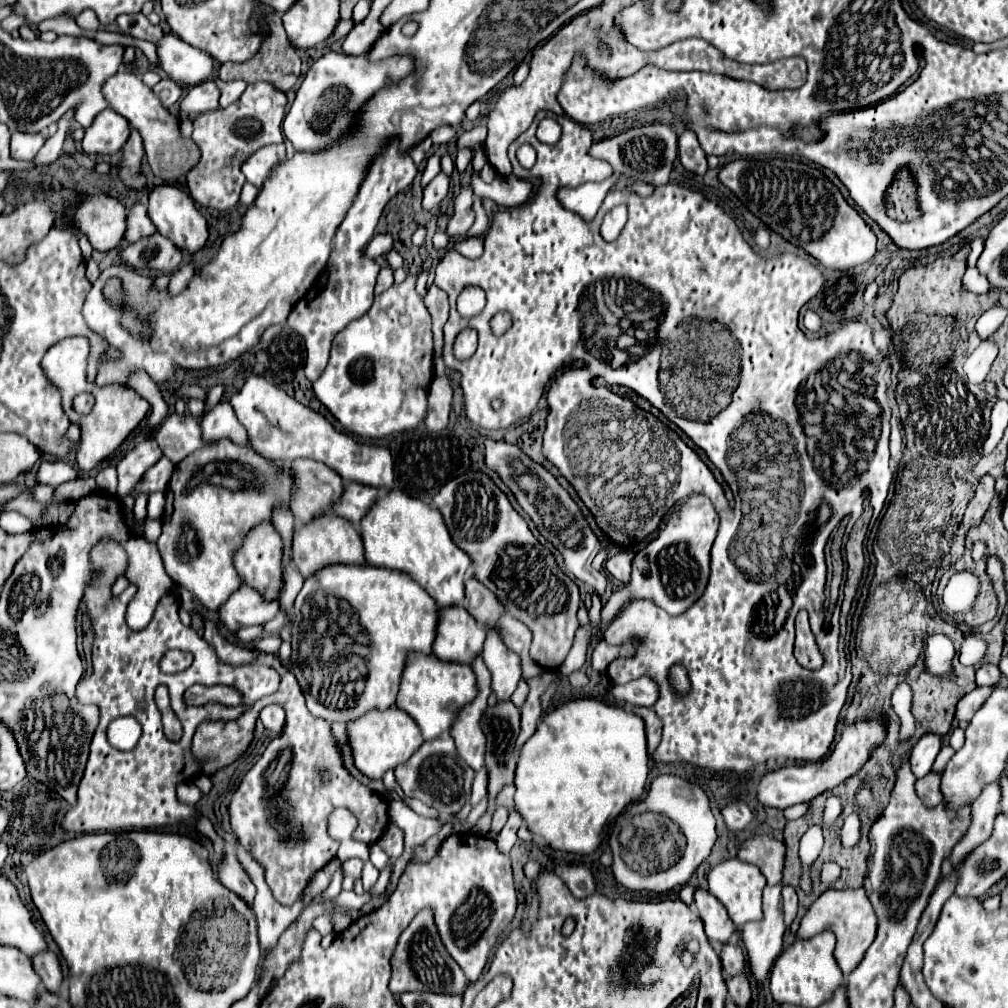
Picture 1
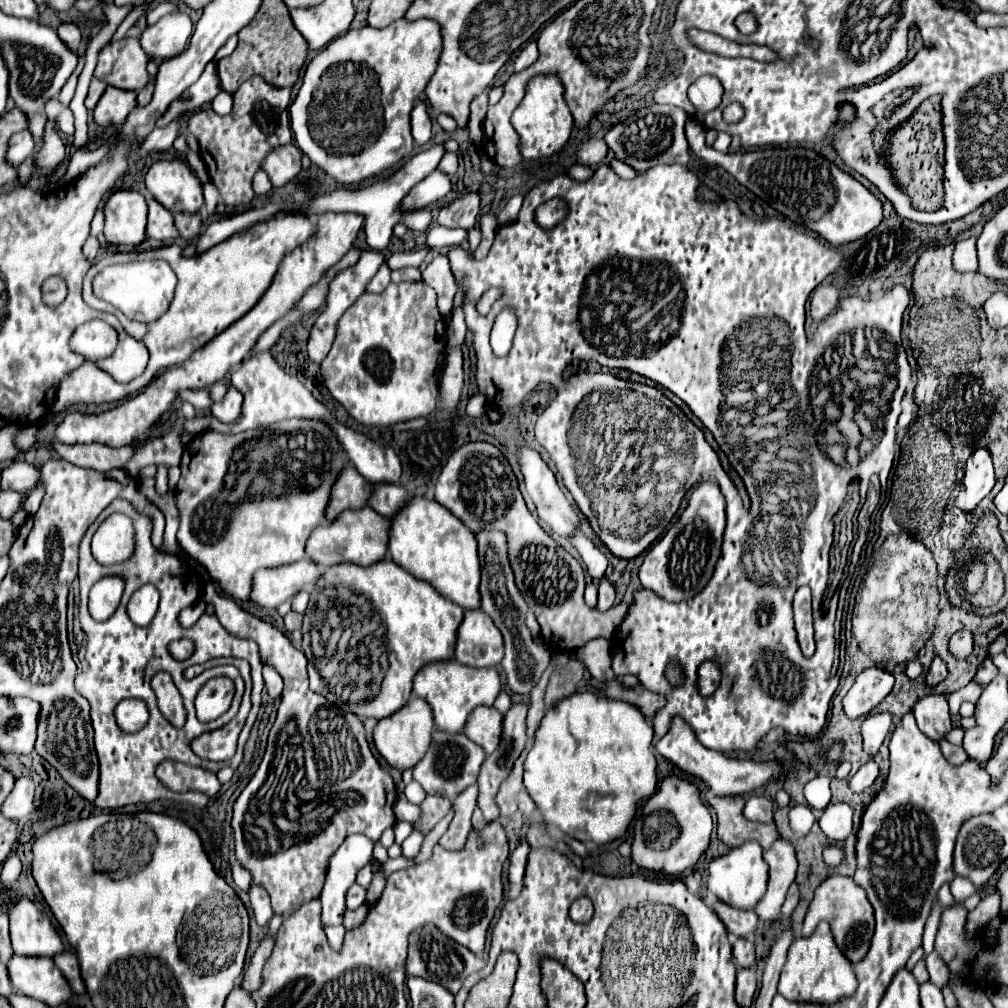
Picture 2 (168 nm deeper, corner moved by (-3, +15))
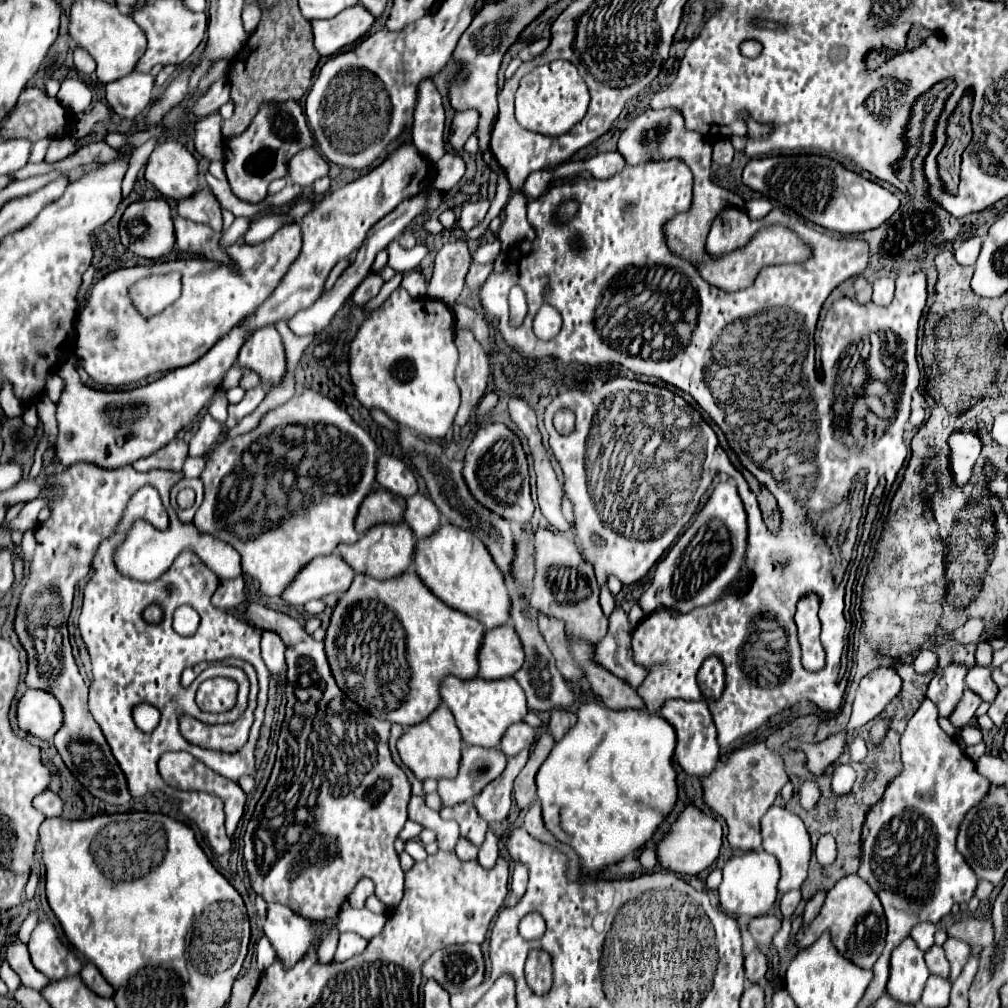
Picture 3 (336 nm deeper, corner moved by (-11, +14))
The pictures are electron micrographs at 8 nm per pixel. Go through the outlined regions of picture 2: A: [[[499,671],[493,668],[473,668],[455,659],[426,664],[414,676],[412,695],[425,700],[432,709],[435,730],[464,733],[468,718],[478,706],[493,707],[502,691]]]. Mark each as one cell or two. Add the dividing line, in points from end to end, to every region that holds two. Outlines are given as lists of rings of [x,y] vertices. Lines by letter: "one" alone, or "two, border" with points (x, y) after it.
A: one

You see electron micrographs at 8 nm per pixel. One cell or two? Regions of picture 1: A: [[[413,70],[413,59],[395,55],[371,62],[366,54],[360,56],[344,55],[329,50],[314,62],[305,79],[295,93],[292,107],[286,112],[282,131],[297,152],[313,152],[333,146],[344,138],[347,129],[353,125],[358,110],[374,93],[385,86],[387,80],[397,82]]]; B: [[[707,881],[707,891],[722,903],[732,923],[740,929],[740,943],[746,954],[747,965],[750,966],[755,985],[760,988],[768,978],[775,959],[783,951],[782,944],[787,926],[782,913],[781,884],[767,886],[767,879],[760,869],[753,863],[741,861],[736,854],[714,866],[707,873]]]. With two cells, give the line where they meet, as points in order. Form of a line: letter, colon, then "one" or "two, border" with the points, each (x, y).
A: one
B: two, border (766, 885), (762, 890), (762, 916), (746, 922), (739, 928)

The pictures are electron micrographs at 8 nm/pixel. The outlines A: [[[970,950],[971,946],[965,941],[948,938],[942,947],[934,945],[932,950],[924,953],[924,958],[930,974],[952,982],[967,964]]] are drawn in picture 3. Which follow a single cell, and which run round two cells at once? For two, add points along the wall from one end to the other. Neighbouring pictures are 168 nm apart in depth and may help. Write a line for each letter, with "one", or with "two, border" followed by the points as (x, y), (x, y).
A: two, border (942, 946), (949, 964), (950, 980)

